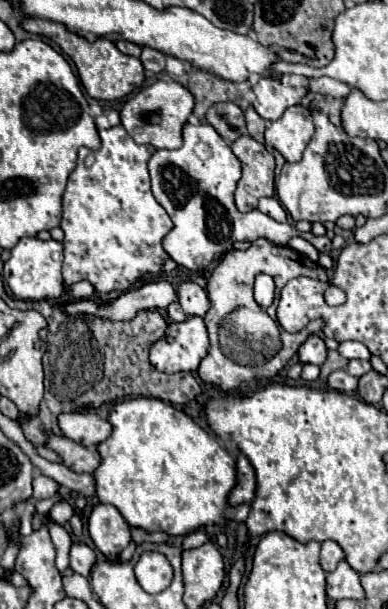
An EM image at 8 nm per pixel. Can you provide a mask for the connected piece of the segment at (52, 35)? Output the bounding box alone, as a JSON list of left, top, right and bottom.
[21,18,145,100]

